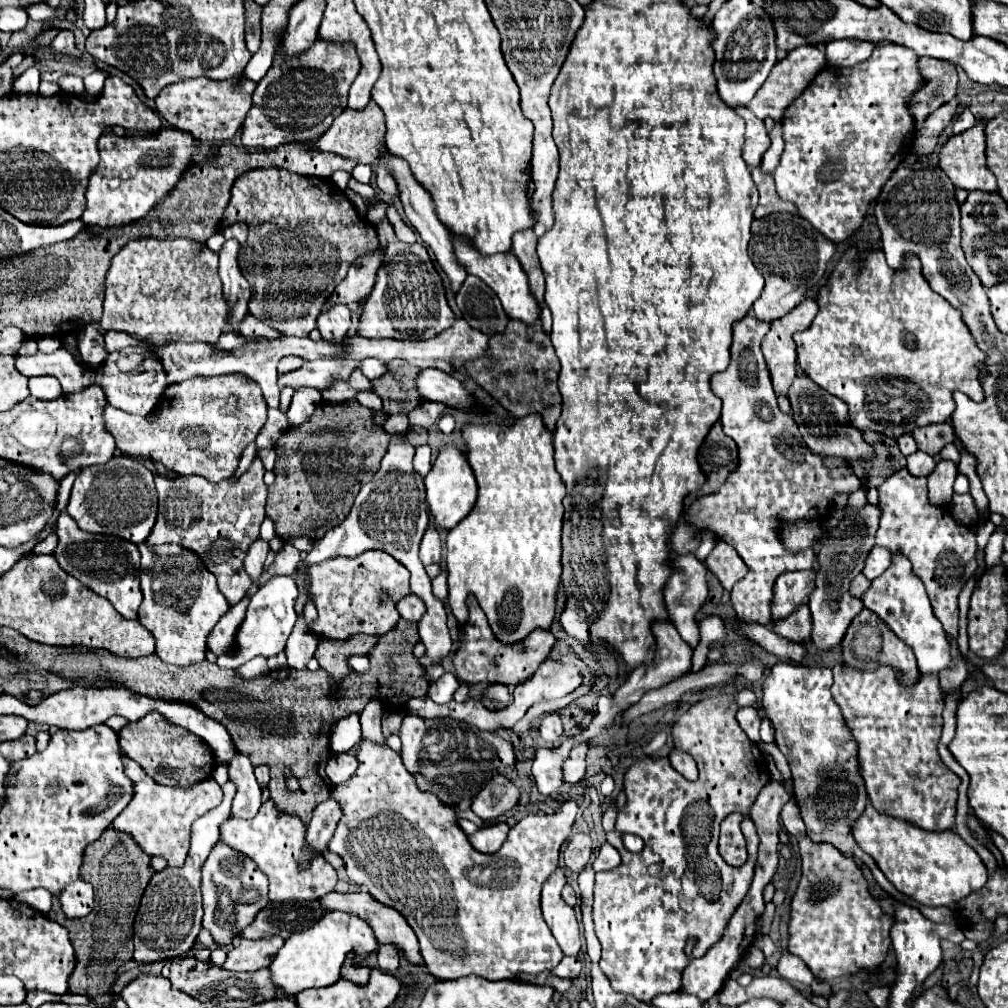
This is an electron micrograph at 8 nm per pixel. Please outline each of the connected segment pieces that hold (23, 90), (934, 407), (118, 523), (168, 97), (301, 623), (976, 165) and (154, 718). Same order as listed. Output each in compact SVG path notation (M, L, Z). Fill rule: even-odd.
M33 65L14 81L13 92L19 93L19 95L38 93L40 82L40 72L37 67Z
M849 249L839 261L829 283L821 287L817 301L819 313L815 315L809 329L793 335L797 343L799 367L819 387L827 389L831 395L847 403L847 407L851 409L851 425L855 425L857 429L873 429L895 439L911 433L913 423L895 423L897 419L891 415L891 411L883 411L883 407L875 407L867 401L867 393L871 393L871 385L875 383L875 379L891 377L889 371L909 371L909 387L915 389L915 427L949 423L951 413L955 411L955 391L963 391L973 401L983 401L985 393L981 387L981 365L987 357L975 345L975 339L965 327L961 313L927 285L925 277L921 275L921 263L919 259L915 259L915 255L907 257L903 269L893 271L885 261L883 251L871 251L867 253L865 261L861 261L859 253L855 249Z
M113 457L105 465L91 465L77 473L73 483L67 513L77 521L79 529L87 533L117 535L135 545L145 543L157 519L157 491L153 483L153 473L139 463L121 463L127 457Z
M207 77L187 79L179 83L167 85L157 97L155 107L157 113L179 131L191 133L199 141L227 141L241 127L247 111L251 109L251 95L255 91L255 83L247 81L247 77L233 77L225 81L213 81Z
M309 603L305 605L305 613L303 617L297 619L295 629L287 641L285 653L287 653L287 663L293 669L305 669L309 659L313 657L315 649L317 649L317 637L313 637L313 633L307 629L307 625L315 619L315 605Z
M977 121L975 127L951 137L939 153L939 167L947 173L957 189L965 191L997 191L995 175L985 165L985 123Z
M151 711L147 717L141 717L135 723L129 723L119 733L119 747L127 757L137 761L143 771L157 783L169 787L191 787L193 783L213 777L215 757L211 747L191 731L169 723L161 713Z

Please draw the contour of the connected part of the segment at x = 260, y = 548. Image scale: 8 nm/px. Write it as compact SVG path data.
M263 539L255 541L245 557L245 571L251 575L251 577L261 577L263 573L263 565L265 565L265 557L267 557L267 551L269 551L269 543L265 543Z

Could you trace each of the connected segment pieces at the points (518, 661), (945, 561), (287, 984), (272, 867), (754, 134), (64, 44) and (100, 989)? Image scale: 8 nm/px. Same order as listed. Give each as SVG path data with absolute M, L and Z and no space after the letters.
M469 597L467 605L469 605L469 621L467 621L465 629L461 631L461 647L453 659L459 681L463 681L463 683L487 681L487 683L503 683L503 685L519 685L519 683L527 681L537 671L537 667L547 659L547 655L555 643L553 633L535 629L525 641L515 643L515 645L503 645L495 639L479 603L473 597Z
M901 469L887 477L879 487L879 505L881 505L881 525L875 535L875 545L885 545L893 553L895 549L901 549L901 553L913 563L913 573L923 581L933 613L941 621L945 633L949 633L953 639L957 639L957 617L959 617L959 607L957 599L973 571L977 569L977 543L975 543L975 533L971 527L959 525L947 507L933 507L927 501L927 479L925 477L915 477L907 469Z
M331 911L319 923L315 923L313 927L309 927L307 931L291 935L285 941L285 945L279 949L279 953L275 955L275 959L273 959L273 963L271 963L269 969L271 969L273 981L277 983L277 987L281 991L285 991L285 993L299 993L299 991L309 989L309 987L327 987L327 985L333 985L335 981L341 979L341 967L347 961L347 955L349 953L355 953L357 955L357 965L365 965L367 963L367 957L375 951L375 947L377 947L375 933L373 933L371 925L365 919L359 919L353 913Z
M267 801L261 805L259 813L253 819L235 819L229 817L221 825L221 839L251 857L259 869L269 877L269 899L275 903L295 901L295 899L319 899L331 893L337 885L337 873L335 869L325 861L325 857L315 855L311 859L311 865L307 869L299 869L299 855L303 849L303 837L305 837L305 825L295 815L279 813L273 805L273 801Z
M737 107L735 109L747 123L747 131L745 131L745 145L743 145L743 159L747 161L749 167L759 167L763 153L769 149L771 139L767 135L767 129L763 125L763 121L759 117L755 117L751 111L747 111L745 107Z
M59 31L57 37L53 39L51 47L53 47L55 51L59 51L59 53L69 53L69 55L77 59L83 55L83 52L75 47L75 43L73 43L73 33L71 33L71 31Z
M109 827L85 849L79 873L81 879L91 883L95 889L93 911L87 917L69 919L65 917L59 899L53 897L53 907L47 911L47 917L67 927L77 955L77 967L69 977L69 993L87 995L89 999L109 993L117 981L119 965L133 959L133 919L139 909L141 895L153 875L149 861L151 857L145 855L127 833Z

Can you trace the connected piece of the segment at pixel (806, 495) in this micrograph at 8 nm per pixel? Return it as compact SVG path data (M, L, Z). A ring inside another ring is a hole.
M751 313L735 323L733 345L731 345L731 365L725 371L713 375L711 389L723 401L721 425L725 435L729 435L739 447L739 465L733 473L729 473L727 483L723 483L719 491L695 499L683 515L685 523L701 531L713 531L717 539L723 539L729 545L733 545L739 557L749 565L747 577L735 583L731 591L731 605L739 619L743 619L745 623L761 623L761 625L771 623L769 607L773 599L775 579L785 571L809 569L815 561L813 549L807 549L801 553L787 553L779 541L779 523L775 521L777 519L787 519L787 521L823 519L825 515L829 515L829 503L837 493L845 493L845 491L853 493L861 487L859 477L853 473L849 465L843 465L843 461L831 461L831 457L819 457L817 453L811 453L811 449L803 445L803 437L799 437L799 429L793 417L783 413L777 407L769 369L761 353L761 341L767 331L769 331L769 325L757 321L755 317L751 317Z

